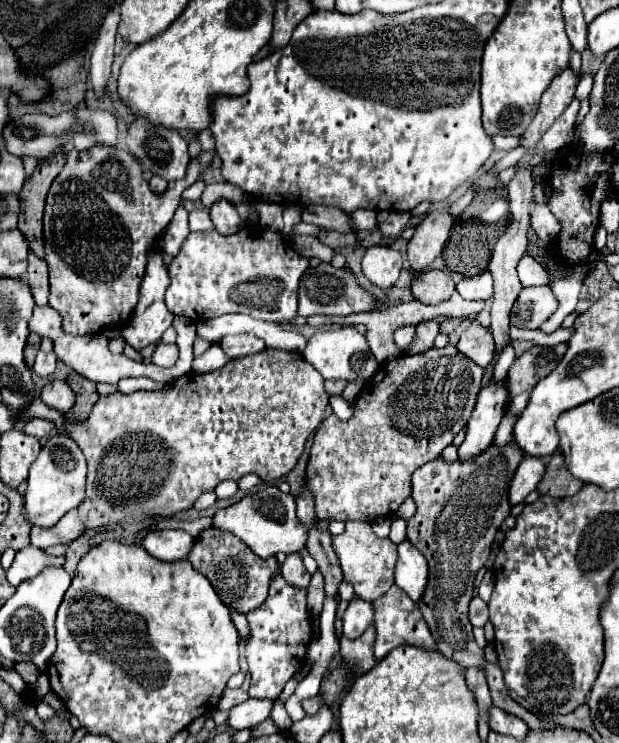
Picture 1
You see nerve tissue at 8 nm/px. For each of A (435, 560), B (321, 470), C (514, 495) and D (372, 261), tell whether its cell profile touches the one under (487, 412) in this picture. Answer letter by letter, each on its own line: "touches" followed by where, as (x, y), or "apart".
A: touches (474, 458)
B: touches (474, 407)
C: apart
D: apart

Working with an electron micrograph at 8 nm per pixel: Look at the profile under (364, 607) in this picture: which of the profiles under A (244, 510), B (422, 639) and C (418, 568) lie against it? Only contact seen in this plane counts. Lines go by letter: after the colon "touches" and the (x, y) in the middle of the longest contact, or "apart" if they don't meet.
A: apart
B: touches (374, 612)
C: apart

